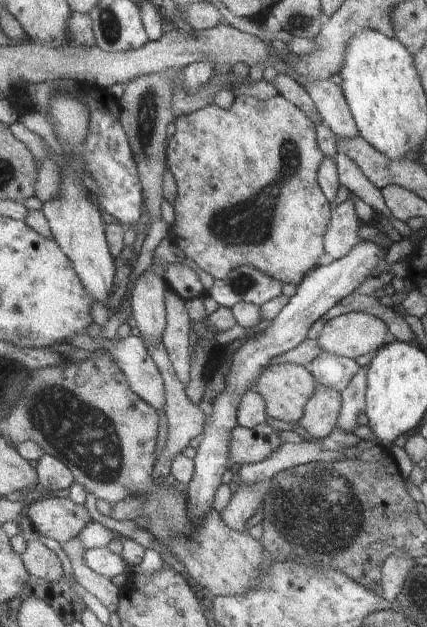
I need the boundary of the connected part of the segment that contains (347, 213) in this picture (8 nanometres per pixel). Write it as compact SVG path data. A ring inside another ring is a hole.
M349 193L344 202L329 212L327 228L323 232L324 254L328 254L333 261L347 256L347 252L352 250L355 244L359 244L360 239L356 232L360 225L353 207L352 194Z

